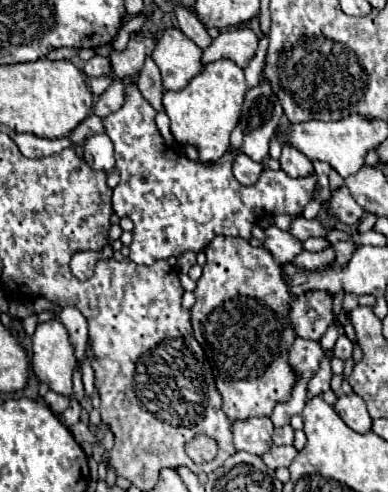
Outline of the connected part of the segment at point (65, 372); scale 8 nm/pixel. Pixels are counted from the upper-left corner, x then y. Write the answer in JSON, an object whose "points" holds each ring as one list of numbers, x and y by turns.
{"points":[[59,321,37,325,31,337,31,367,39,383,47,383,51,391,71,397,71,375,75,367,73,347,67,329]]}

